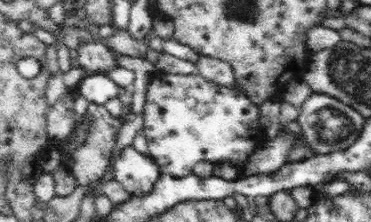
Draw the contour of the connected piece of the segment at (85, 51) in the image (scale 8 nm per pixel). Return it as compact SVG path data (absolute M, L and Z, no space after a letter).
M90 39L82 41L77 46L77 53L77 60L89 74L107 75L119 67L112 57L114 53L102 42L90 41Z

